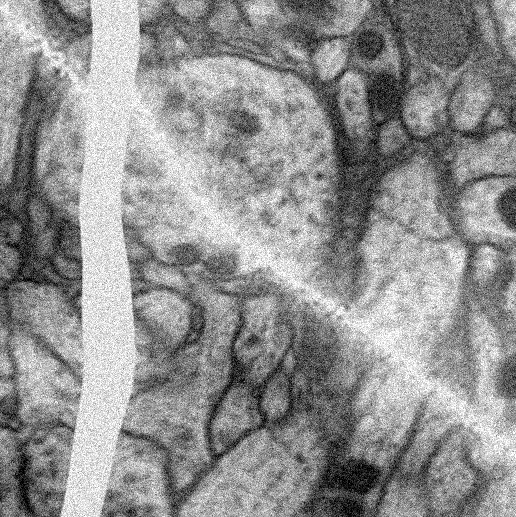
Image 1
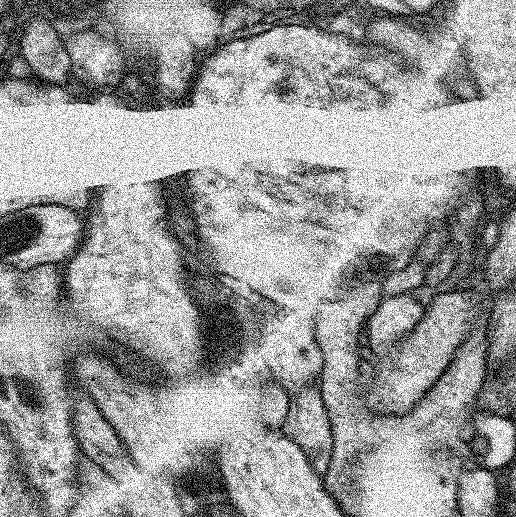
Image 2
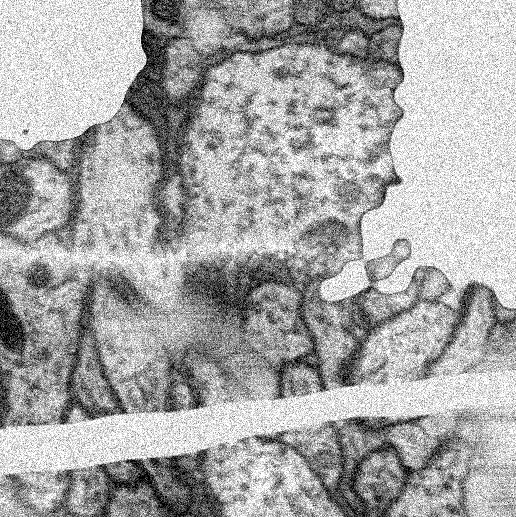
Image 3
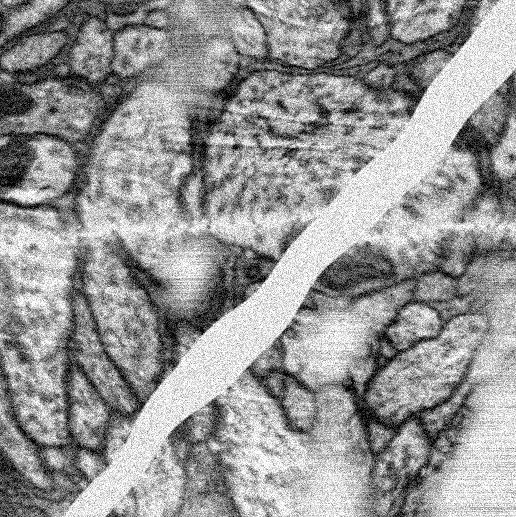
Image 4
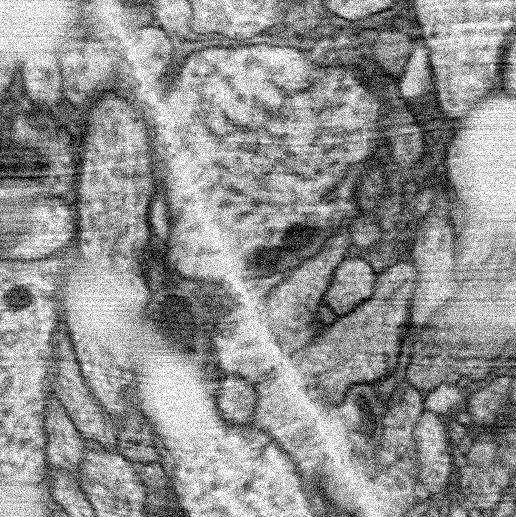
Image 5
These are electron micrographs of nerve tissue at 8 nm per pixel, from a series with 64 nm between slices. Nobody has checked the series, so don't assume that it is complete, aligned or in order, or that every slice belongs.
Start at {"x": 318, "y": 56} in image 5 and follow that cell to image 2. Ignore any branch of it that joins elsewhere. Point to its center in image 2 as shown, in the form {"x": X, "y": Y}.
{"x": 351, "y": 24}

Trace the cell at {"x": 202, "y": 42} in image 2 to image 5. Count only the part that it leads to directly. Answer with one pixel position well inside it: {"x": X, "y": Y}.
{"x": 173, "y": 11}

